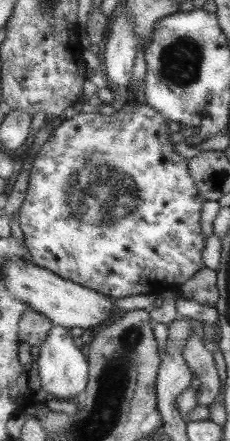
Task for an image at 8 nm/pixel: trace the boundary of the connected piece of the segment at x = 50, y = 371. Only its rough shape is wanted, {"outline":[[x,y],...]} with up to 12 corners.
{"outline":[[51,326],[32,373],[56,400],[88,379],[87,356],[69,329]]}

